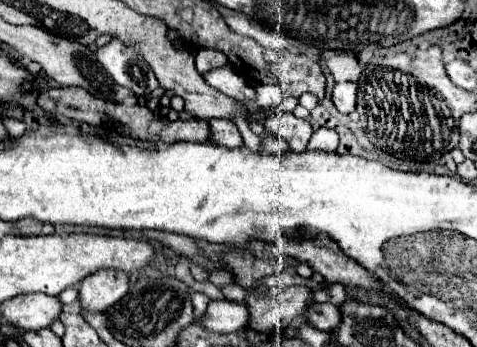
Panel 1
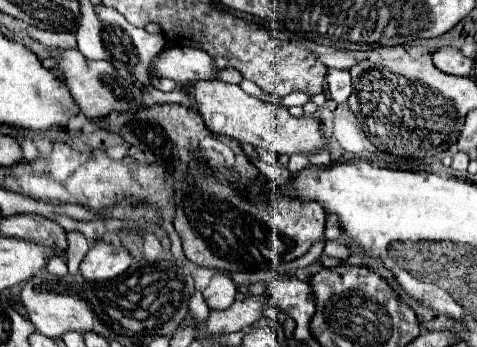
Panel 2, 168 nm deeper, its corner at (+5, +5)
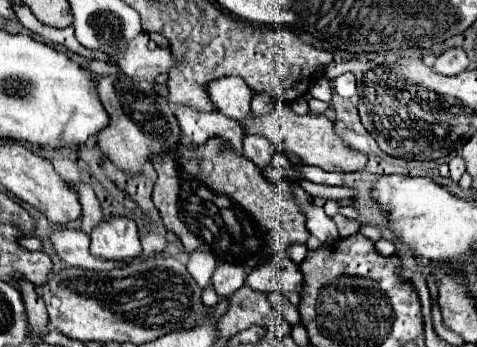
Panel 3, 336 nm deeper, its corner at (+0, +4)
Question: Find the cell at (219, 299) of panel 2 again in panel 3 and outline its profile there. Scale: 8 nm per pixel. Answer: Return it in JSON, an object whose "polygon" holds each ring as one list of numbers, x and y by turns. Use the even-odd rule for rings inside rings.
{"polygon":[[218,265,212,277,212,287,218,297,230,297,246,281,246,271,238,265]]}

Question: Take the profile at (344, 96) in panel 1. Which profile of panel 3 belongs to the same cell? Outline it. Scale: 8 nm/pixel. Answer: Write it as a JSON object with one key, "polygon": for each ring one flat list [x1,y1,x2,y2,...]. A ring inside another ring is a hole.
{"polygon":[[344,73,344,75,336,77,332,83,334,83,334,91,336,91,340,97,350,99,350,97,356,95,356,79,354,79,352,73]]}

